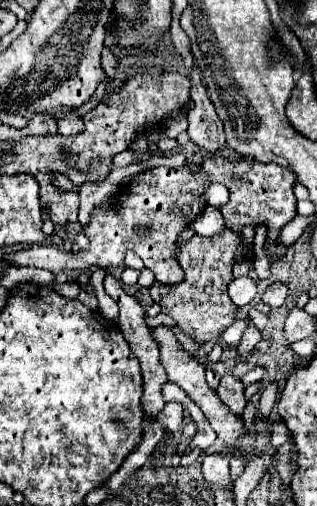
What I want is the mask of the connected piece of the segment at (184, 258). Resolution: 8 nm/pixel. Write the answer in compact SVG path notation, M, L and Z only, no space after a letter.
M225 230L221 236L199 236L193 234L193 238L183 246L181 254L179 254L179 264L185 272L183 282L179 282L177 286L167 286L167 284L159 284L153 282L153 286L149 288L151 298L161 304L163 312L169 314L171 318L175 318L177 328L197 340L197 342L209 342L209 340L217 340L217 336L223 334L223 330L227 326L231 326L237 320L245 320L247 328L243 332L243 338L237 346L237 356L239 358L249 358L249 352L255 348L255 344L261 340L261 332L257 330L257 326L251 322L249 316L239 318L241 308L233 304L233 300L227 294L227 284L231 282L231 270L233 270L233 260L235 260L235 252L241 244L241 236L237 232Z

